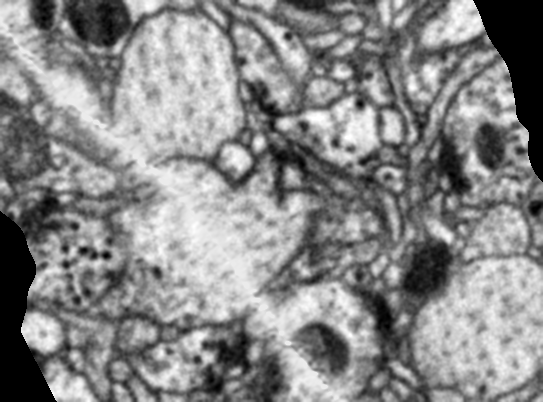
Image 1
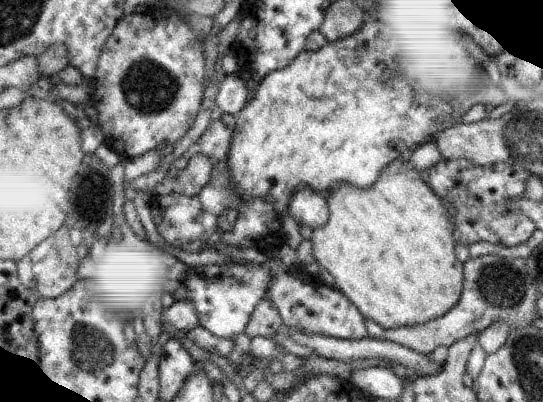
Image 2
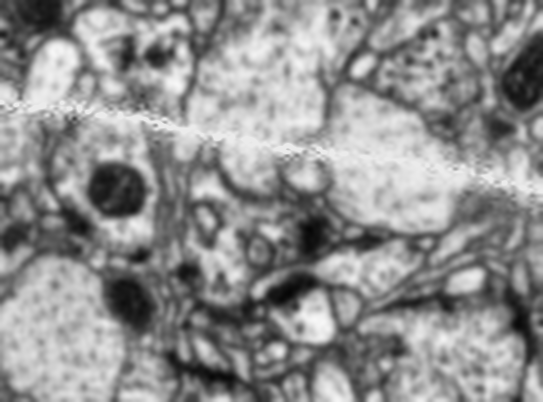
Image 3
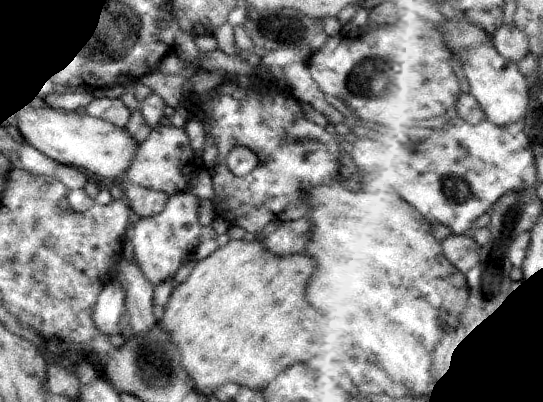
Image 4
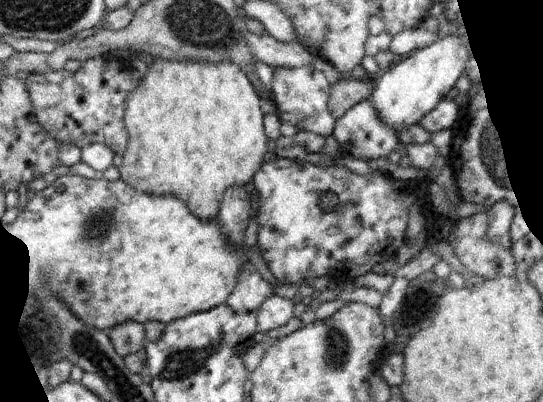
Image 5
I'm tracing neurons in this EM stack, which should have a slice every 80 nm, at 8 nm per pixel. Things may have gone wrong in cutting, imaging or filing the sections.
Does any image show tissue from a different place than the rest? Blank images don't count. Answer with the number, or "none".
none

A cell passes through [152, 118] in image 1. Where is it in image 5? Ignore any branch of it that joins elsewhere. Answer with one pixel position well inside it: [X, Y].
[193, 129]

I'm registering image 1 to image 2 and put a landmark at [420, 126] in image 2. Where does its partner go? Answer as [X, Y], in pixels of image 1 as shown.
[112, 211]

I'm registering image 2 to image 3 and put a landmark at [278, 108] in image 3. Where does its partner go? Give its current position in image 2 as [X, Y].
[340, 137]

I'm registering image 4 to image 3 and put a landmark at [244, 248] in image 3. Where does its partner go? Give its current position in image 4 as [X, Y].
[255, 152]

